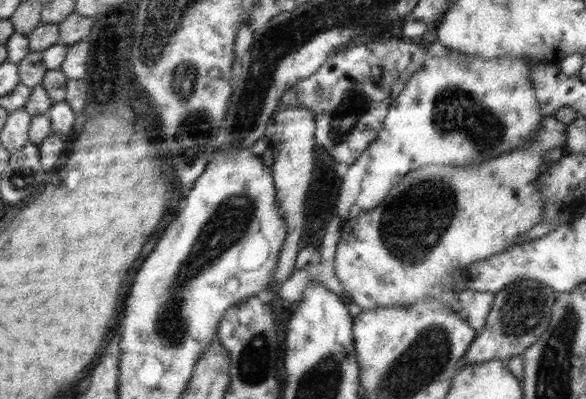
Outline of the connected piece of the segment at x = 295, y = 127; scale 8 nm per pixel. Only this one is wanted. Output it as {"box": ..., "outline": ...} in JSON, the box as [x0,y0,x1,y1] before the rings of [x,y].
{"box":[263,105,315,305],"outline":[[[290,105],[279,111],[274,116],[275,131],[271,135],[270,148],[273,152],[274,162],[270,165],[273,171],[273,181],[276,187],[276,196],[280,208],[282,209],[283,219],[286,223],[286,240],[283,242],[277,267],[272,273],[272,280],[269,287],[265,289],[263,297],[269,303],[277,305],[279,297],[275,295],[275,290],[279,287],[295,269],[295,259],[299,253],[299,243],[303,238],[305,223],[307,223],[307,189],[311,185],[313,168],[315,166],[315,152],[313,147],[315,122],[313,112],[302,105]]]}

